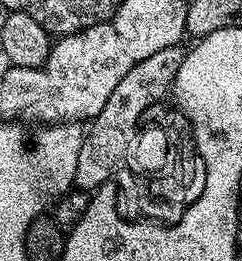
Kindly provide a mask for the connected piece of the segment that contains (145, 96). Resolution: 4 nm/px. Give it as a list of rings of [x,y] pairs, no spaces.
[[[172,45],[170,48],[158,51],[157,54],[150,55],[149,58],[132,67],[125,78],[114,87],[114,92],[102,107],[102,111],[89,124],[83,145],[79,149],[75,180],[78,185],[81,184],[90,191],[109,181],[106,176],[106,159],[110,155],[114,157],[122,155],[118,151],[120,149],[118,141],[122,141],[124,137],[130,137],[131,121],[139,122],[142,119],[141,116],[150,107],[171,92],[172,83],[177,77],[184,55],[185,50],[180,45]]]

